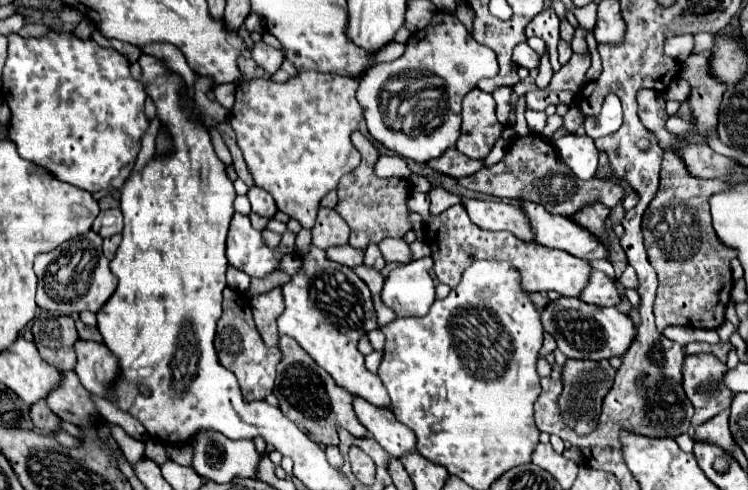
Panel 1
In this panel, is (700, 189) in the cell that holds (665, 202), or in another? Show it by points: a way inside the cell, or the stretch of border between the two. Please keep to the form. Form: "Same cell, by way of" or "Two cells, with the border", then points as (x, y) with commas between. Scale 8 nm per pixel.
Same cell, by way of (682, 195)

